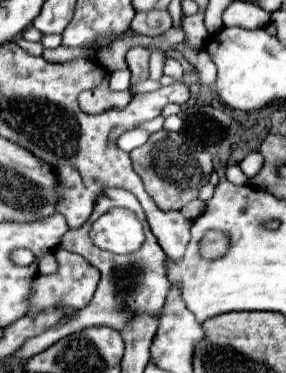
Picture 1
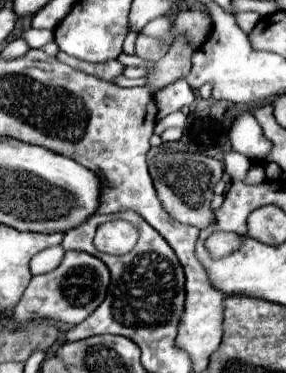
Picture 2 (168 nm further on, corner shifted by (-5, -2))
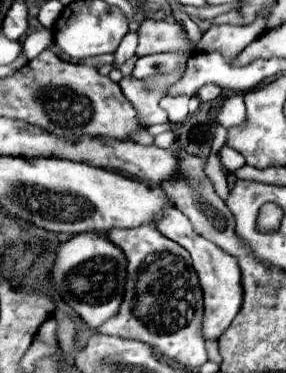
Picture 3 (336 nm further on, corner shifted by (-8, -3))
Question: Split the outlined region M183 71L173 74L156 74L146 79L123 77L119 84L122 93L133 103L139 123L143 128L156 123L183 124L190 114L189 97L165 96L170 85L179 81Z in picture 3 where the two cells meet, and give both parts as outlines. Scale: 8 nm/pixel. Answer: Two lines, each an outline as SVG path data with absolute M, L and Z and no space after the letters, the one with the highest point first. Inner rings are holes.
M183 71L173 74L156 74L146 79L135 79L134 76L123 77L119 84L122 93L133 103L139 123L143 128L156 123L169 121L168 114L160 107L160 99L170 85L179 81Z
M164 96L160 99L160 107L168 114L168 119L173 126L183 124L190 114L189 97L187 96Z

